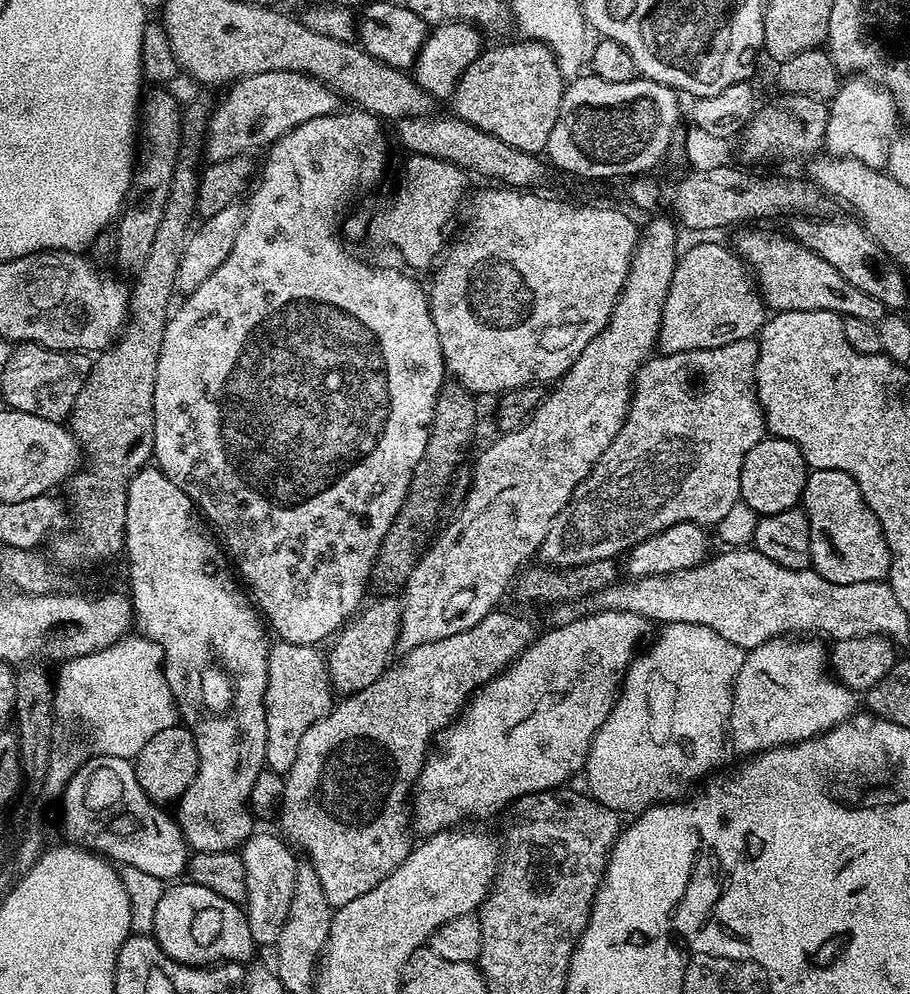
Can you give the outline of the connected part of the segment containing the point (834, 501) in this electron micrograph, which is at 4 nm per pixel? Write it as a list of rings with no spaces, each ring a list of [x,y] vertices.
[[[821,468],[809,471],[802,497],[802,507],[810,522],[811,567],[818,575],[839,584],[874,582],[887,577],[892,565],[892,555],[886,538],[882,534],[882,526],[870,510],[868,503],[862,498],[862,490],[858,490],[858,482],[854,482],[850,474],[842,470],[822,470]]]

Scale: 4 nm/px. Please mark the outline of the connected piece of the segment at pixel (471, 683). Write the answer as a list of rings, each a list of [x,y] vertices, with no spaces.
[[[500,611],[486,614],[478,626],[470,626],[462,634],[450,634],[450,638],[426,642],[426,646],[403,653],[401,660],[385,668],[366,690],[343,697],[331,712],[302,734],[294,766],[284,776],[284,792],[278,805],[279,831],[289,841],[304,840],[307,863],[318,874],[329,904],[339,906],[362,898],[366,890],[374,890],[382,878],[406,859],[414,840],[408,837],[410,794],[404,788],[413,791],[430,745],[463,712],[474,693],[500,675],[536,639],[538,632],[532,629],[530,621]]]

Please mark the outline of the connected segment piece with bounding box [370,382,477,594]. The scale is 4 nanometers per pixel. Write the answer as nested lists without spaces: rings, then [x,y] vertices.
[[[448,382],[441,388],[434,406],[434,418],[428,431],[426,450],[422,450],[422,458],[418,458],[418,466],[414,466],[410,490],[394,522],[390,522],[386,538],[382,538],[372,567],[370,580],[374,586],[376,583],[377,593],[392,594],[403,589],[404,583],[410,578],[410,570],[414,570],[414,566],[420,561],[421,551],[437,527],[436,519],[440,516],[444,495],[447,494],[448,487],[464,460],[464,451],[472,444],[472,435],[476,432],[476,400],[477,397],[473,393],[466,391],[458,383]]]

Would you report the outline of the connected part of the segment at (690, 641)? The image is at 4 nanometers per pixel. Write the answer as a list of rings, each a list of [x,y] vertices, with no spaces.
[[[674,622],[659,630],[656,641],[652,645],[649,643],[633,659],[624,675],[606,722],[602,722],[590,742],[582,769],[582,777],[588,783],[587,795],[621,814],[639,814],[654,804],[679,801],[689,795],[688,787],[692,780],[699,776],[707,777],[713,771],[711,768],[724,752],[724,744],[726,748],[732,684],[746,655],[745,649],[734,646],[734,642],[726,642],[726,638],[714,634],[714,630],[706,626]]]

